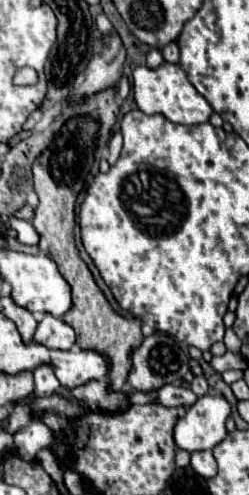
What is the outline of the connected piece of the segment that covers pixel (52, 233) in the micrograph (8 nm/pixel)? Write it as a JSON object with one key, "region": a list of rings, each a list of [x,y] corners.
{"region":[[[95,114],[73,116],[61,126],[53,142],[35,158],[33,178],[35,178],[35,192],[39,196],[39,206],[35,210],[33,226],[41,236],[39,248],[55,260],[59,272],[73,290],[73,308],[67,314],[63,314],[63,320],[69,326],[73,326],[77,334],[77,344],[81,348],[97,350],[111,358],[109,384],[113,390],[121,390],[131,370],[131,354],[143,342],[141,320],[135,316],[121,316],[111,308],[109,300],[97,286],[91,270],[79,258],[79,250],[75,246],[75,204],[79,192],[83,190],[89,178],[91,164],[95,160],[99,130],[101,122]]]}

